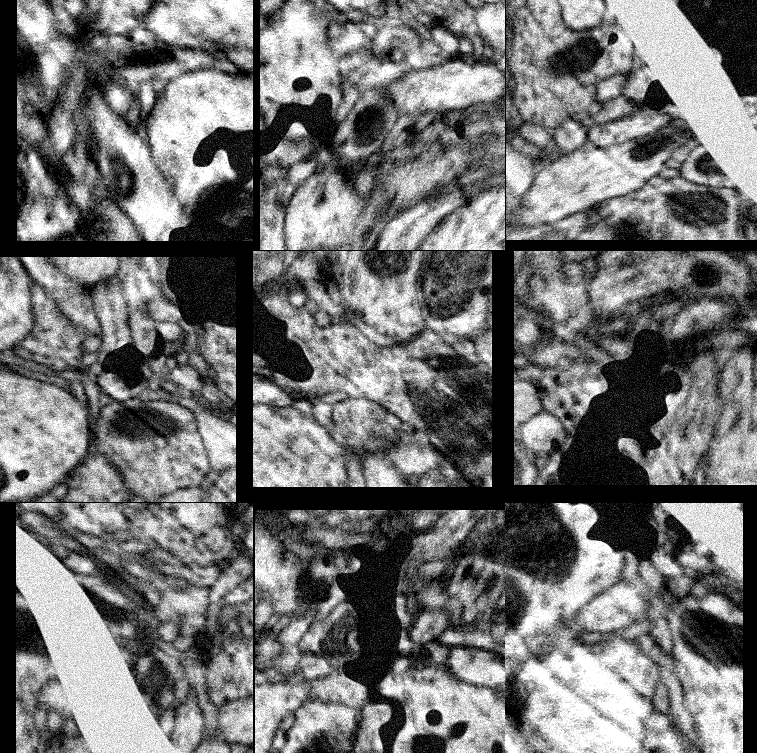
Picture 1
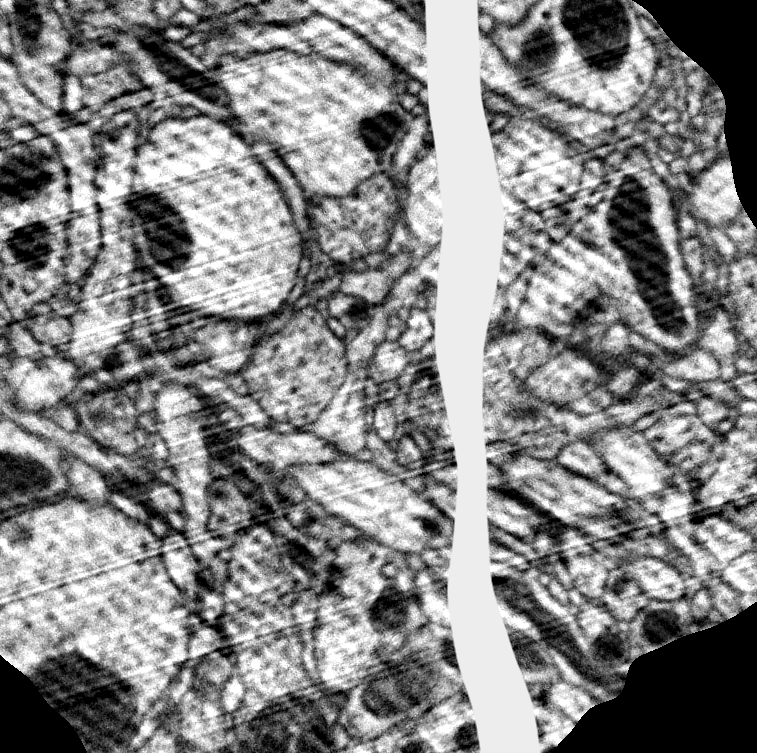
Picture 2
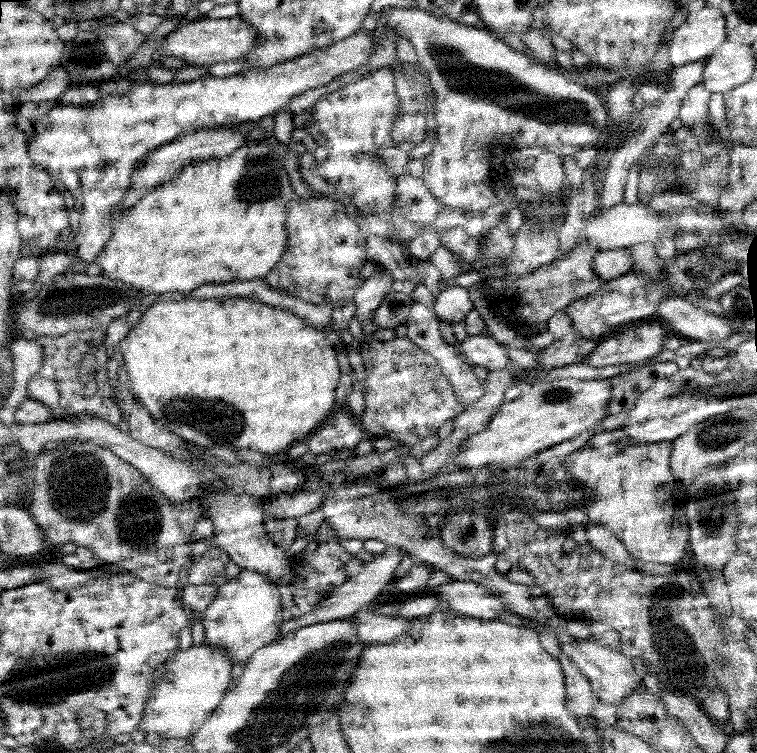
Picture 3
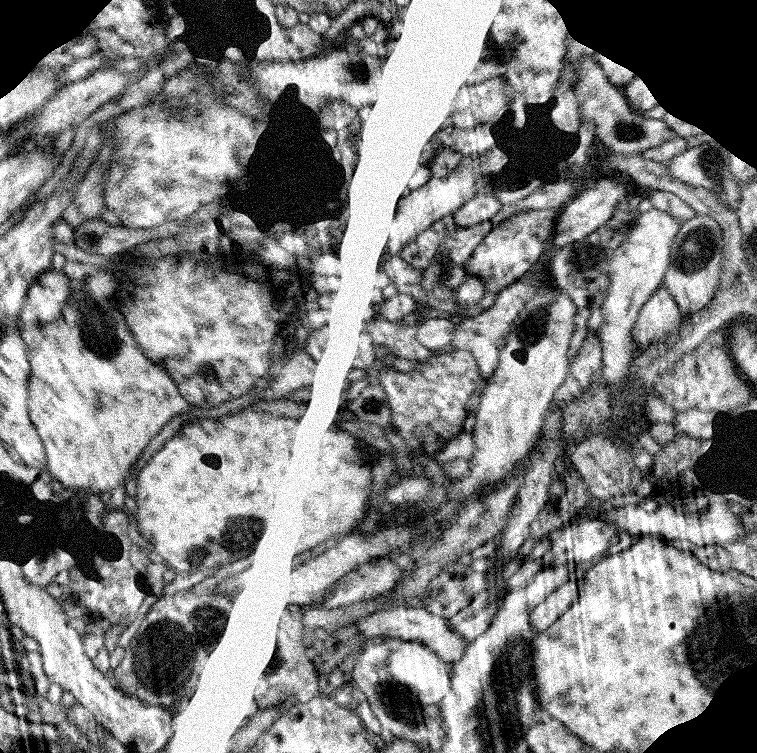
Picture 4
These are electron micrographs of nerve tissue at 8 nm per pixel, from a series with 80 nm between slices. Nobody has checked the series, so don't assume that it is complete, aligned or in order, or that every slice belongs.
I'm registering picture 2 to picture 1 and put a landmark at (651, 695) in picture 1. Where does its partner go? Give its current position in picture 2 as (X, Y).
(554, 206)

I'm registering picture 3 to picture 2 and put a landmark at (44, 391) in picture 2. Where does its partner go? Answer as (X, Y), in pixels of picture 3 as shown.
(259, 607)

